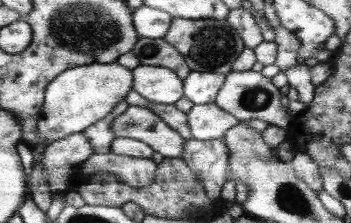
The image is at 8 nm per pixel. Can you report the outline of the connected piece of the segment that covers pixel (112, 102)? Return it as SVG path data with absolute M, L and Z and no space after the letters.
M119 62L82 65L62 73L49 86L45 111L42 119L37 121L41 137L48 137L49 143L53 144L69 135L85 132L108 117L124 101L128 101L136 84L136 71Z

